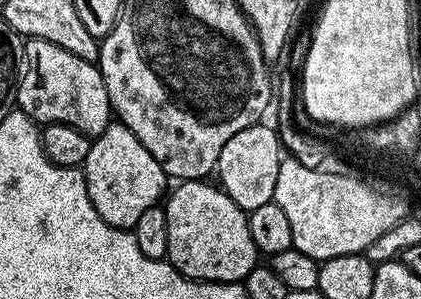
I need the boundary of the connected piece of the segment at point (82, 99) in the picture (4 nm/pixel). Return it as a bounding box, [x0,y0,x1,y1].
[17,38,112,136]

